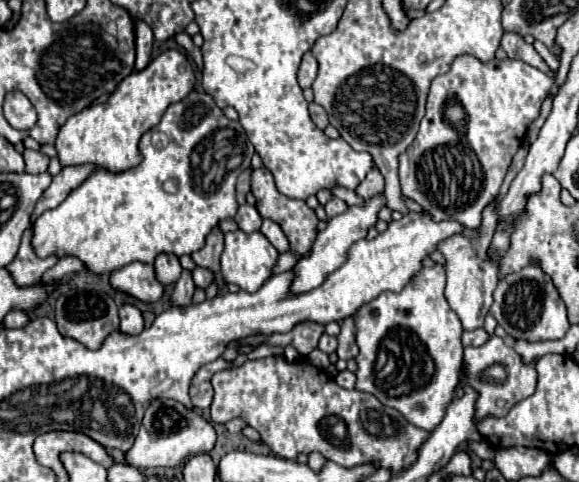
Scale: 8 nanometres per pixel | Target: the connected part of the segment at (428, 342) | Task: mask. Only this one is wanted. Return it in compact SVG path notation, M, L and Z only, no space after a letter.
M435 263L429 269L421 269L399 293L383 291L357 311L357 345L359 355L357 361L357 383L355 389L367 391L375 395L385 407L397 409L411 425L419 429L433 429L441 415L445 413L445 405L455 395L455 387L459 383L459 369L463 361L463 345L461 345L461 323L455 311L449 307L445 295L445 267Z

